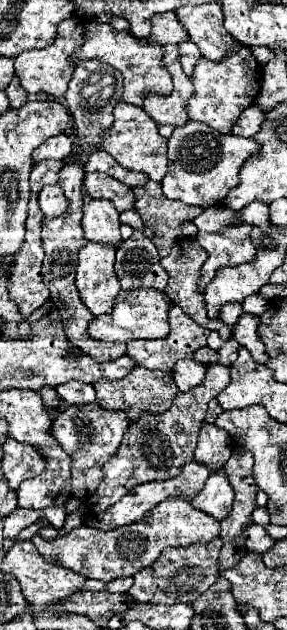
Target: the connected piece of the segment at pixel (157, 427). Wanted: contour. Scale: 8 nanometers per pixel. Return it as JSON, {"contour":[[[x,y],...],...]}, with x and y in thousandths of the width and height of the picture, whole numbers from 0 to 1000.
{"contour":[[[728,578],[707,610],[679,613],[659,622],[624,622],[617,632],[603,635],[596,651],[547,660],[505,657],[505,663],[456,670],[408,721],[380,727],[380,733],[359,740],[366,756],[345,775],[303,794],[303,803],[317,803],[317,813],[366,813],[380,803],[415,797],[456,775],[484,768],[610,759],[631,749],[631,743],[672,730],[686,692],[693,692],[700,673],[714,670],[728,635],[756,632],[791,610],[798,610],[798,584],[763,578]]]}

